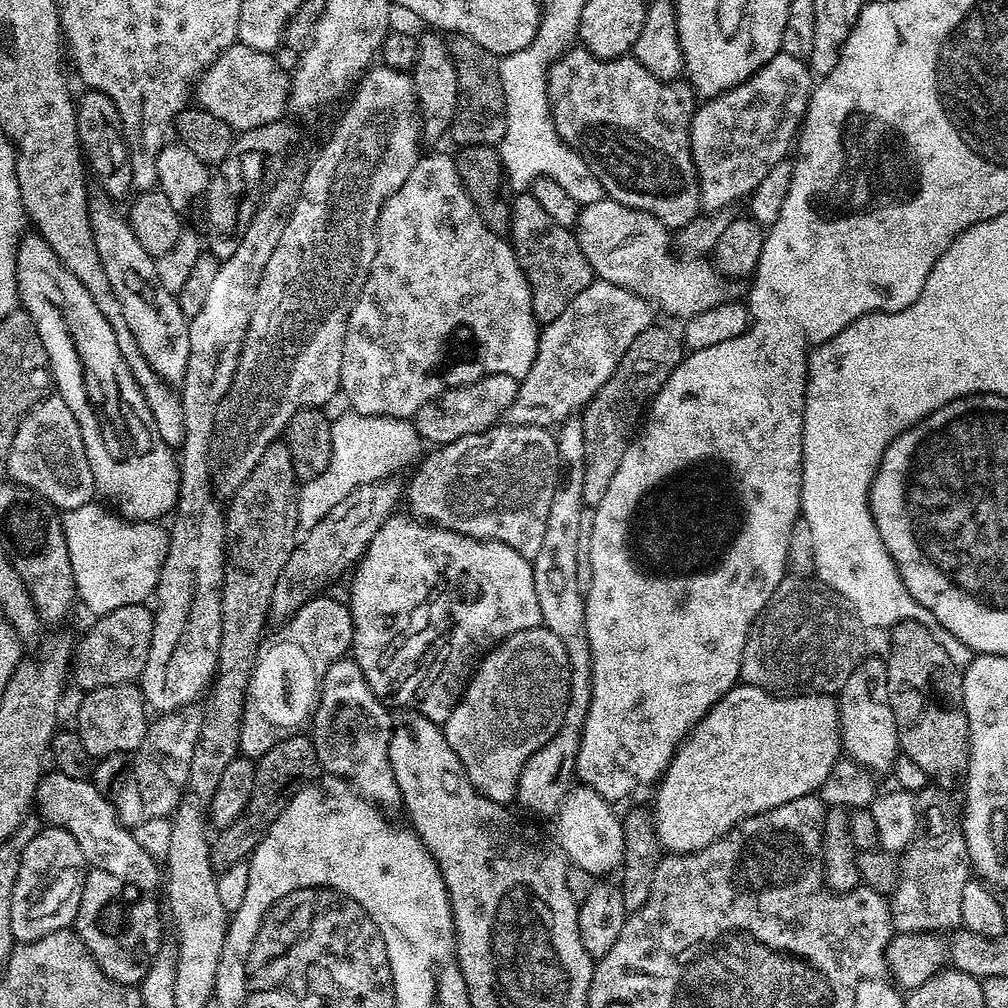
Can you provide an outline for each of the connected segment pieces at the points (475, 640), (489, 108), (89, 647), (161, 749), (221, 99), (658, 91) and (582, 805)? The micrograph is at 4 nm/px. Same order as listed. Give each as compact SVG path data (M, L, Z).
M393 514L388 517L385 524L380 527L378 534L370 542L370 546L364 551L364 557L359 560L352 576L352 597L347 597L346 603L352 610L352 635L351 655L364 673L373 672L404 672L404 684L408 687L408 696L420 703L419 715L427 720L433 720L435 724L443 725L450 718L454 706L464 695L464 689L468 687L473 672L476 671L481 660L496 647L497 643L508 636L518 634L522 630L541 627L542 606L538 606L538 594L534 591L534 570L532 561L526 559L518 550L510 550L510 546L498 543L497 540L479 540L470 538L464 534L458 534L452 530L438 528L431 522L421 522L411 515Z
M458 35L448 40L448 53L452 56L460 87L450 140L460 148L499 146L506 134L506 98L500 81L499 59L478 46L478 42Z
M121 602L118 610L110 610L95 621L96 625L75 645L70 665L71 679L76 679L80 690L130 684L139 678L150 654L153 615L151 607Z
M189 706L159 715L149 723L142 742L133 753L130 775L114 797L116 817L124 827L131 830L142 822L169 817L176 811L187 789L194 746L203 721L204 708Z
M239 42L228 47L200 76L194 86L195 103L208 113L214 114L216 118L221 118L237 133L283 119L284 106L287 107L290 93L291 79L277 67L275 57L271 53L254 50Z
M583 46L563 52L548 68L548 112L560 135L602 182L605 197L656 216L669 230L679 230L701 215L700 182L691 156L691 120L698 107L692 85L683 79L659 80L630 54L603 60Z
M576 786L569 791L555 817L558 847L564 853L569 865L592 873L597 878L604 878L607 872L615 873L624 862L624 825L619 815L612 813L613 805L603 800L592 788Z

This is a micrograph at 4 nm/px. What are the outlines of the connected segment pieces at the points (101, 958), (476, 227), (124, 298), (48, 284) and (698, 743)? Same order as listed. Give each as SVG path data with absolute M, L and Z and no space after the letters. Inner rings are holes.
M92 868L84 878L74 931L102 974L119 984L138 986L144 981L162 947L160 908L148 896L147 891L125 884L122 878L114 878L101 868Z
M436 152L433 156L421 155L420 160L410 170L410 178L390 194L390 198L382 206L380 217L376 223L376 253L370 266L370 274L360 291L360 297L348 315L346 322L346 338L342 342L342 370L340 371L340 392L348 399L347 407L363 416L403 416L415 417L416 412L426 402L441 396L446 391L444 376L452 376L465 364L472 374L510 374L510 378L521 381L530 370L540 345L541 329L532 313L532 295L526 276L518 266L518 260L512 245L501 233L490 230L480 217L476 203L466 194L462 182L458 178L456 161L451 155Z
M103 194L93 195L88 201L92 237L94 246L98 246L98 258L102 258L102 270L110 278L110 287L122 306L122 314L126 314L126 323L134 334L134 342L138 342L138 350L142 350L142 358L150 362L154 374L179 386L184 383L186 358L190 358L189 317L182 314L174 293L158 282L155 259L134 238L134 230L121 213L116 213L115 207Z
M39 234L25 235L21 239L19 248L16 249L16 285L20 295L19 307L28 313L38 330L38 338L42 338L42 346L48 355L48 368L52 372L55 391L66 402L66 406L70 406L70 414L74 414L74 422L78 422L78 430L82 434L82 446L86 450L86 458L90 462L90 474L96 483L97 493L101 497L104 495L103 499L125 520L156 522L161 519L159 516L164 516L167 512L169 515L175 509L176 500L180 496L178 456L173 449L168 447L166 442L162 442L154 418L150 414L150 406L146 406L146 402L142 398L142 390L138 386L138 382L134 382L134 374L130 374L130 370L118 350L118 341L114 339L114 330L110 330L110 322L106 322L106 314L102 314L102 310L98 310L94 298L90 298L90 290L86 290L86 286L82 286L82 282L78 282L78 278L74 278L74 274L70 274L70 270L66 270L66 266L58 258L58 254L54 254L54 250L50 250L48 243Z
M737 683L689 732L655 785L656 801L650 811L661 849L668 854L697 852L746 818L794 802L794 798L813 795L841 756L840 709L831 695L769 694L764 688Z

